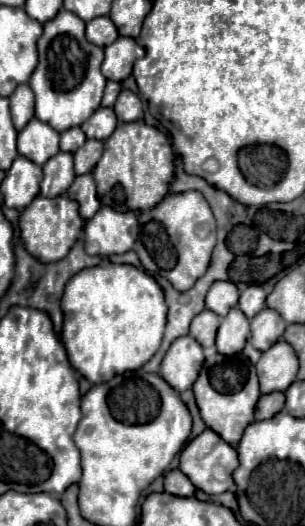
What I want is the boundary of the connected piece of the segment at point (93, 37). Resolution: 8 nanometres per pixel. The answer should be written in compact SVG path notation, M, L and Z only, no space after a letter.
M100 16L86 24L86 38L92 44L104 48L104 46L108 46L108 42L114 42L118 38L118 30L108 16Z

